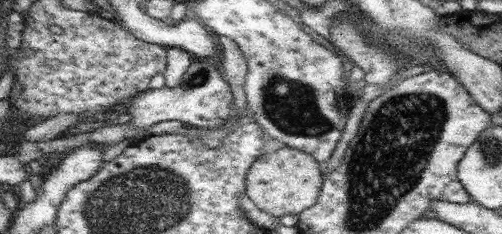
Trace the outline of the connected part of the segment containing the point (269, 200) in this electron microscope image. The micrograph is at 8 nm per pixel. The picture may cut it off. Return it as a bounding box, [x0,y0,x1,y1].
[246,145,323,218]

